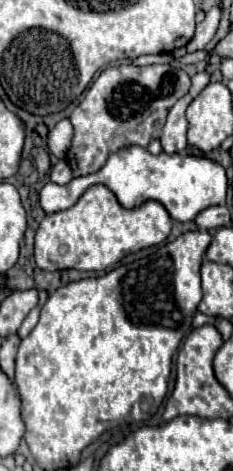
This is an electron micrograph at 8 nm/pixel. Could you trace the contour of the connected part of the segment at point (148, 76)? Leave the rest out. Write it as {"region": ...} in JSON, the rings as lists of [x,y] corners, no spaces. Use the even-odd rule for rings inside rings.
{"region":[[[121,63],[107,67],[69,117],[75,129],[69,147],[69,159],[73,159],[69,163],[75,169],[73,175],[95,173],[105,165],[109,155],[129,145],[147,147],[149,141],[159,139],[169,109],[189,91],[189,87],[189,75],[171,65],[133,67],[131,63]]]}

